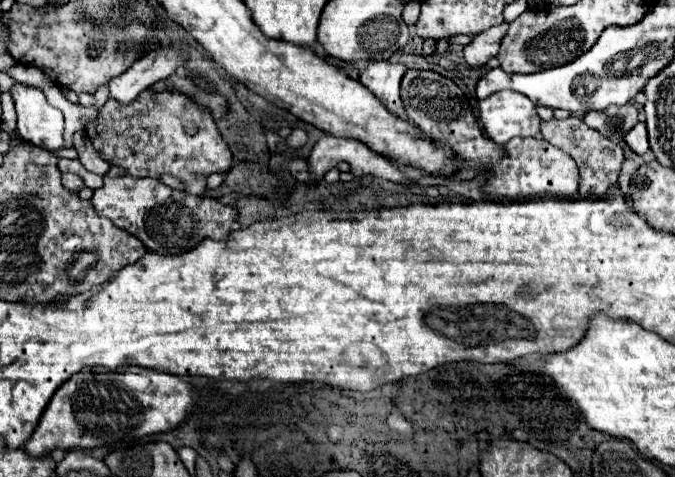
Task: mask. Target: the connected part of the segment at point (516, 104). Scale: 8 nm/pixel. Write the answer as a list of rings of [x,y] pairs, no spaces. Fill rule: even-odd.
[[[509,89],[479,101],[479,119],[497,145],[505,145],[511,137],[533,137],[541,123],[537,107],[525,95]]]

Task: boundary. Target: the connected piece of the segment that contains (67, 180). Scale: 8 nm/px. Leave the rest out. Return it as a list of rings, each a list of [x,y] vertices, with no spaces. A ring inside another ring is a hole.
[[[63,173],[63,187],[69,189],[69,191],[81,191],[85,187],[83,179],[77,177],[77,175],[71,175],[71,173]]]

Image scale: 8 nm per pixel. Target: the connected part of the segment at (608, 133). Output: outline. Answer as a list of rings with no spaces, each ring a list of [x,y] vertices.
[[[633,103],[627,105],[611,105],[605,111],[591,111],[583,117],[583,121],[597,129],[601,135],[619,141],[639,119],[639,111]]]

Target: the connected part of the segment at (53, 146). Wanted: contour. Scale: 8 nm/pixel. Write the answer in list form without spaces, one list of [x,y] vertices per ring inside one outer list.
[[[17,83],[11,95],[17,109],[19,135],[47,151],[63,149],[63,113],[47,103],[43,91]]]

